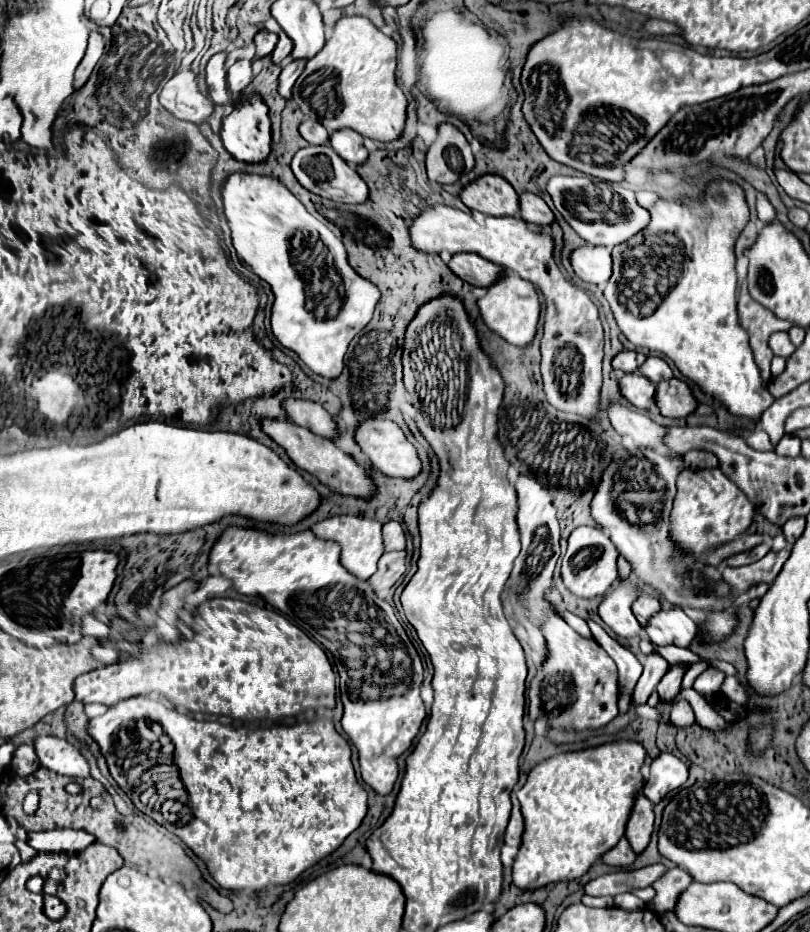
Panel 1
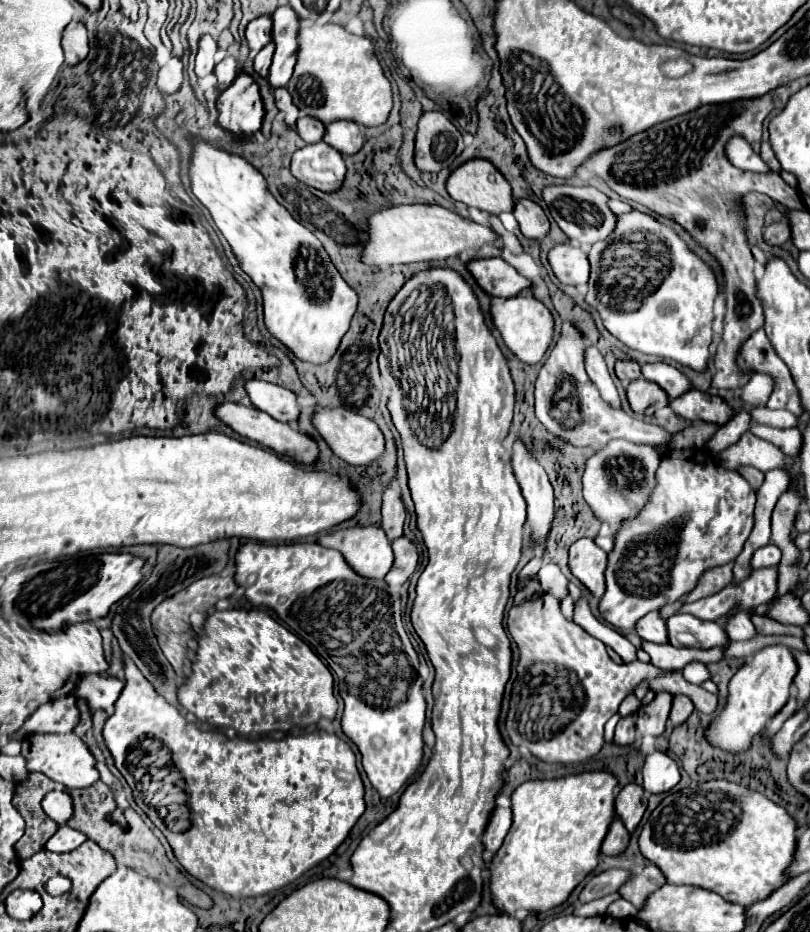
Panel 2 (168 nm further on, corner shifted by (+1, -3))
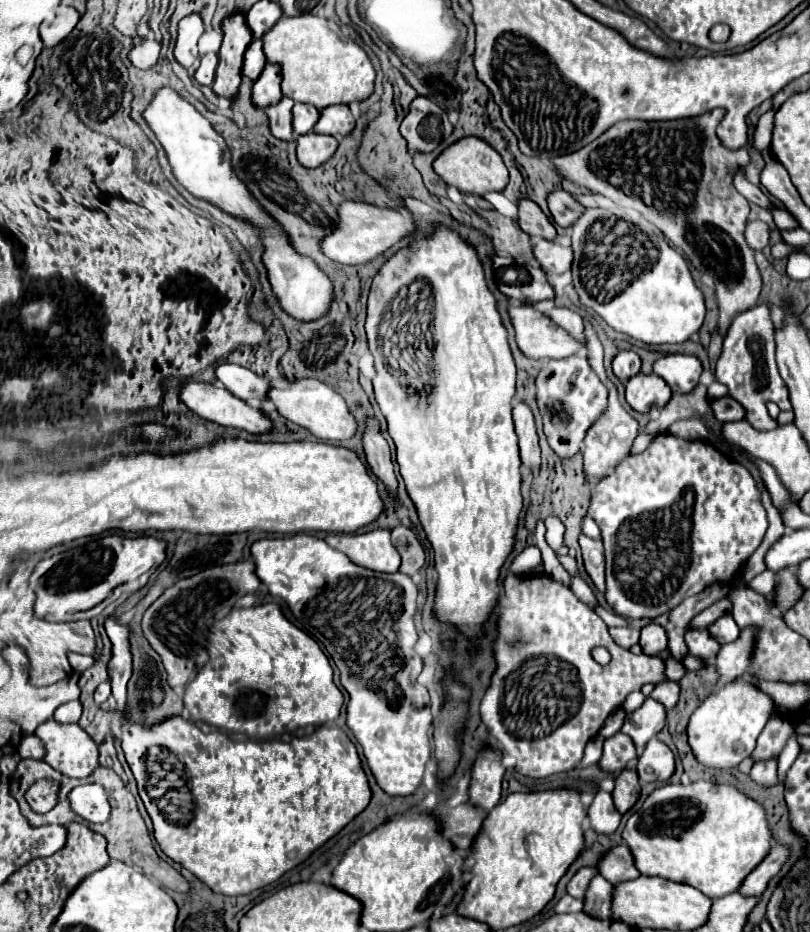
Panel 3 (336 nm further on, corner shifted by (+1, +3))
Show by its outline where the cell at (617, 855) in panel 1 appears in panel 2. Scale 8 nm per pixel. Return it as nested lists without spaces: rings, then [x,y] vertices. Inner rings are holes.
[[[616,815],[614,821],[612,821],[612,827],[608,827],[608,835],[604,837],[602,853],[604,855],[620,855],[626,849],[628,839],[630,839],[630,833],[626,831],[624,823],[620,821],[620,817]]]

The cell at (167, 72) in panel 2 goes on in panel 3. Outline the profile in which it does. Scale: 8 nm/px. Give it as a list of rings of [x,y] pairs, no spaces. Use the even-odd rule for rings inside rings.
[[[146,39],[130,51],[130,61],[138,69],[152,69],[158,63],[158,57],[160,57],[160,43],[156,43],[154,39]]]

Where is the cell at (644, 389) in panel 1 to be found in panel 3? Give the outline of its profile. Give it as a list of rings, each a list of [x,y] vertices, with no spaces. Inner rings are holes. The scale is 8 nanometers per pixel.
[[[638,373],[626,383],[626,401],[634,411],[648,413],[652,407],[664,407],[672,397],[666,381],[658,375]]]

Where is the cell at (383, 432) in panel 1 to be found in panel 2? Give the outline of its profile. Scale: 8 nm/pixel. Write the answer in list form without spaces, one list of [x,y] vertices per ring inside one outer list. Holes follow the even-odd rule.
[[[316,407],[316,411],[312,413],[312,425],[322,435],[326,445],[334,451],[334,455],[348,461],[350,465],[366,465],[384,453],[384,437],[378,425],[372,419],[366,419],[352,409]]]

